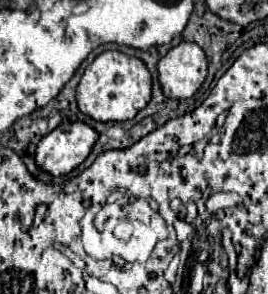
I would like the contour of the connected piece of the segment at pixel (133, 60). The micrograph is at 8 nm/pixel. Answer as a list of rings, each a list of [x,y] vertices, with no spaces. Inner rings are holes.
[[[104,51],[100,53],[84,71],[76,101],[78,109],[90,115],[96,121],[126,121],[134,119],[140,109],[148,105],[152,97],[152,77],[144,61],[138,57],[130,57],[122,51]]]

